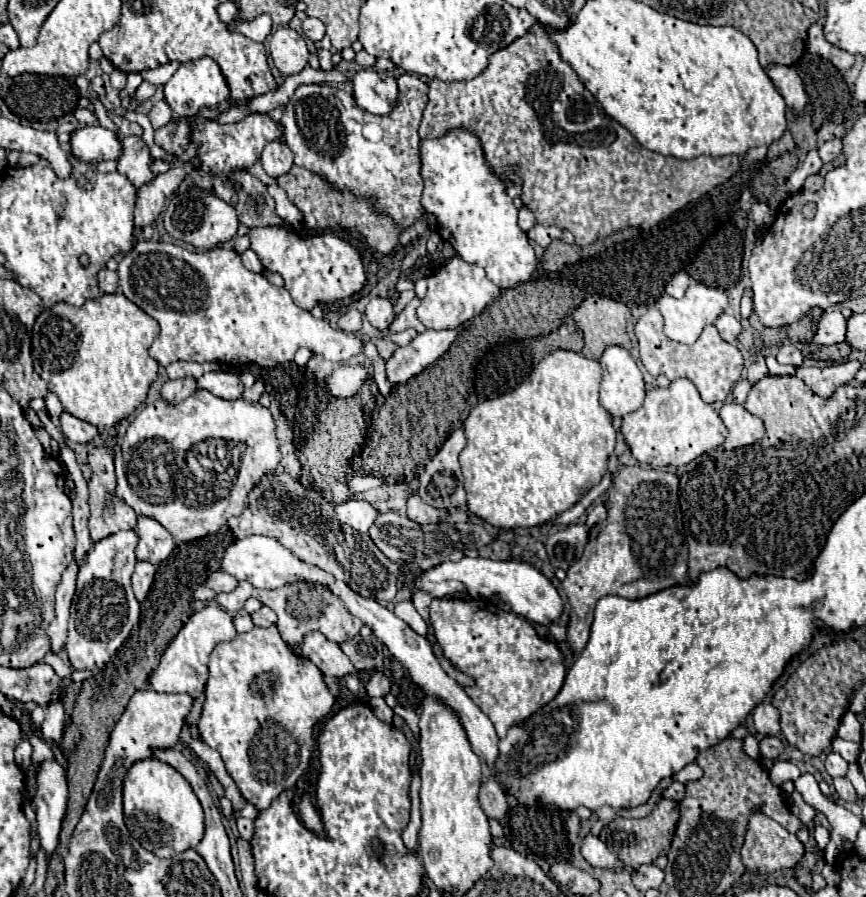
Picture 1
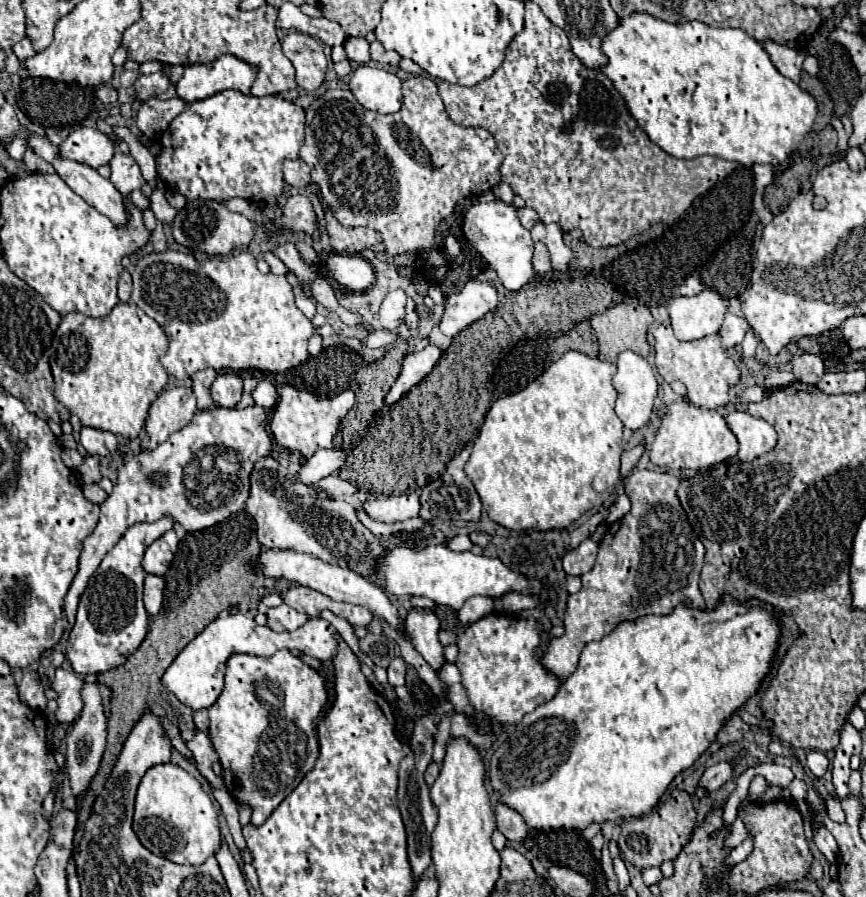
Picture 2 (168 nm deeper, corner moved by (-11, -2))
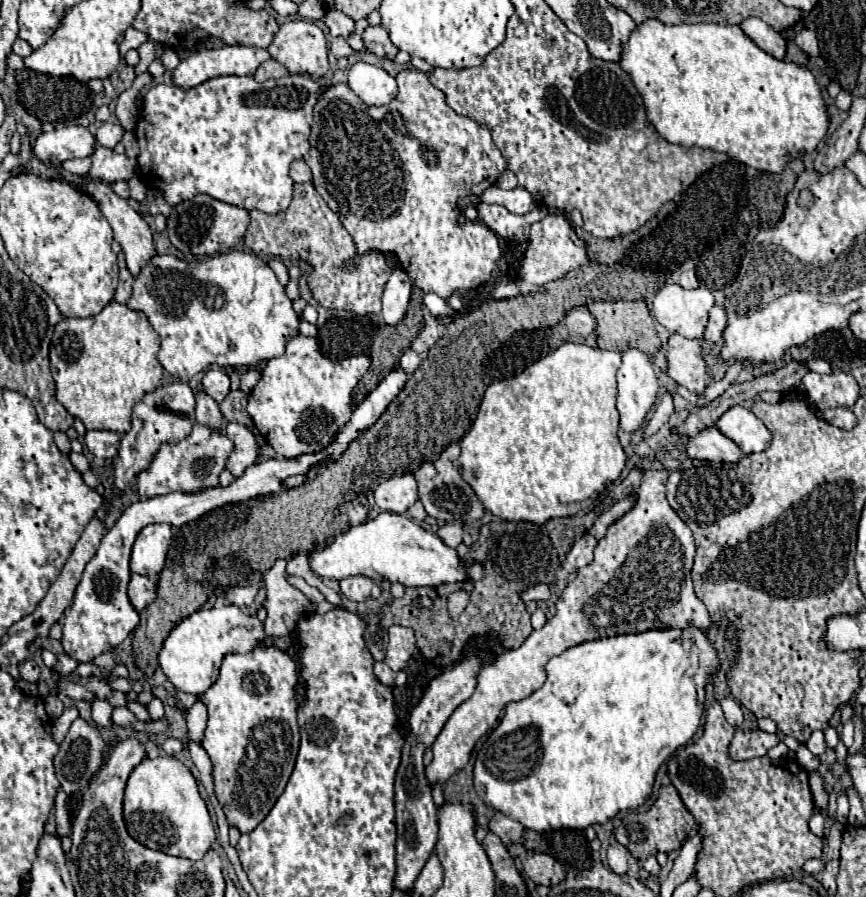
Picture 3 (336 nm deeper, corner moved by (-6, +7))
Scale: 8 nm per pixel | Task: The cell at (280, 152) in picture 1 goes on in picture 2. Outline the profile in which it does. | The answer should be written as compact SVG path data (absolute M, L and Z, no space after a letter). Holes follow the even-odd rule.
M301 158L285 160L285 164L283 164L283 180L293 188L305 188L311 182L309 166Z

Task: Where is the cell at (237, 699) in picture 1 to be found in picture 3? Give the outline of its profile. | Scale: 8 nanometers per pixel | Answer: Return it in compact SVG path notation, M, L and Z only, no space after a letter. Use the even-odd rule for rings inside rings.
M270 645L264 649L254 649L246 655L226 655L220 665L220 675L216 683L202 695L208 707L208 725L200 745L212 761L212 781L214 793L226 813L228 825L236 827L240 833L250 833L274 807L276 799L282 795L290 773L294 769L300 733L296 725L296 679L298 669L290 655Z

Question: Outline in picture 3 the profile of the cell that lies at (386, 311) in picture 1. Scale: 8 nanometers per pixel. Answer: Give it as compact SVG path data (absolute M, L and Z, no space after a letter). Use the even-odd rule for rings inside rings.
M394 269L382 297L382 319L386 325L396 325L406 315L412 283L404 269Z

